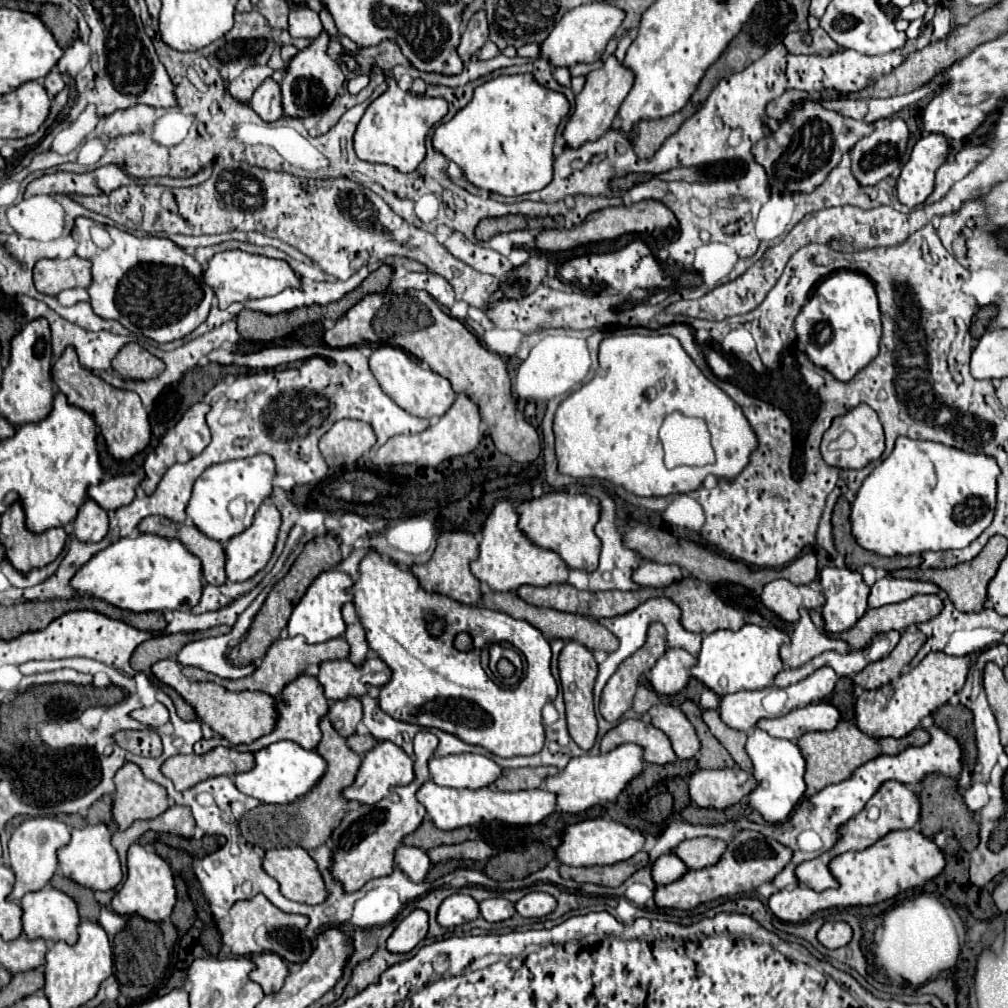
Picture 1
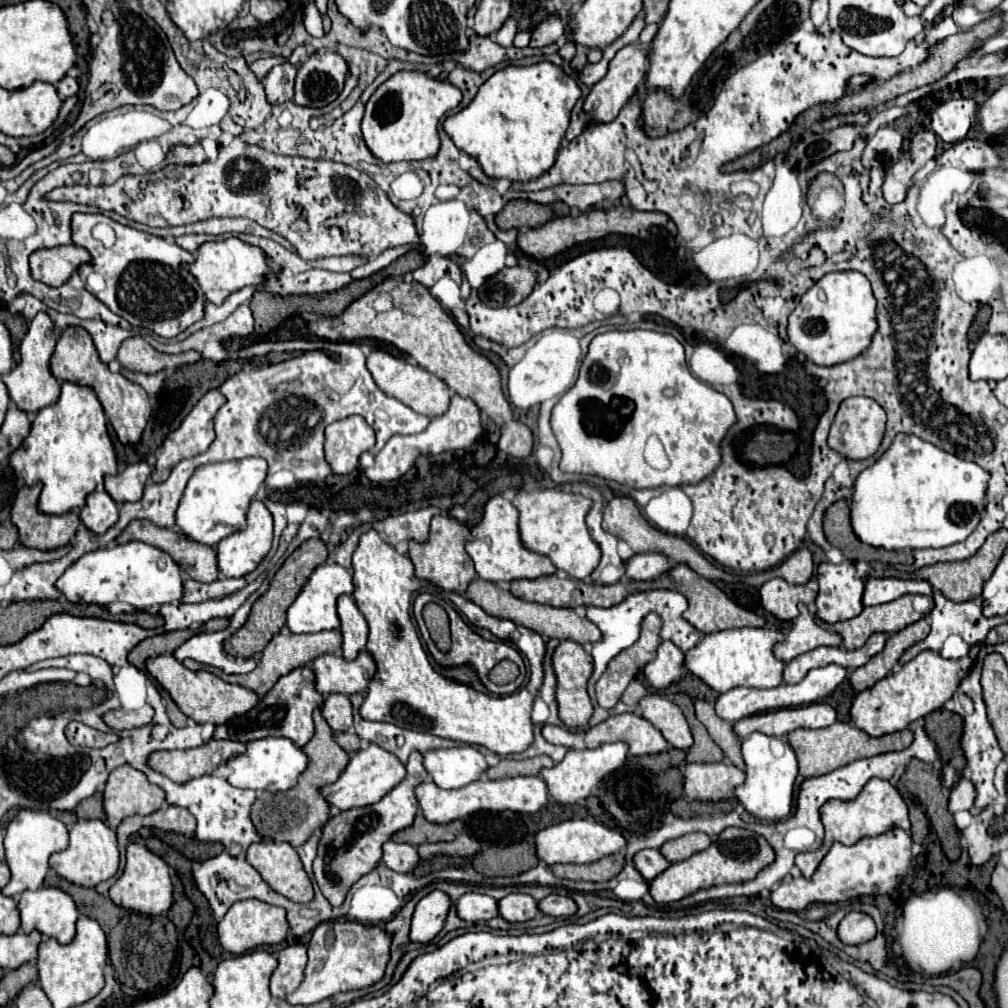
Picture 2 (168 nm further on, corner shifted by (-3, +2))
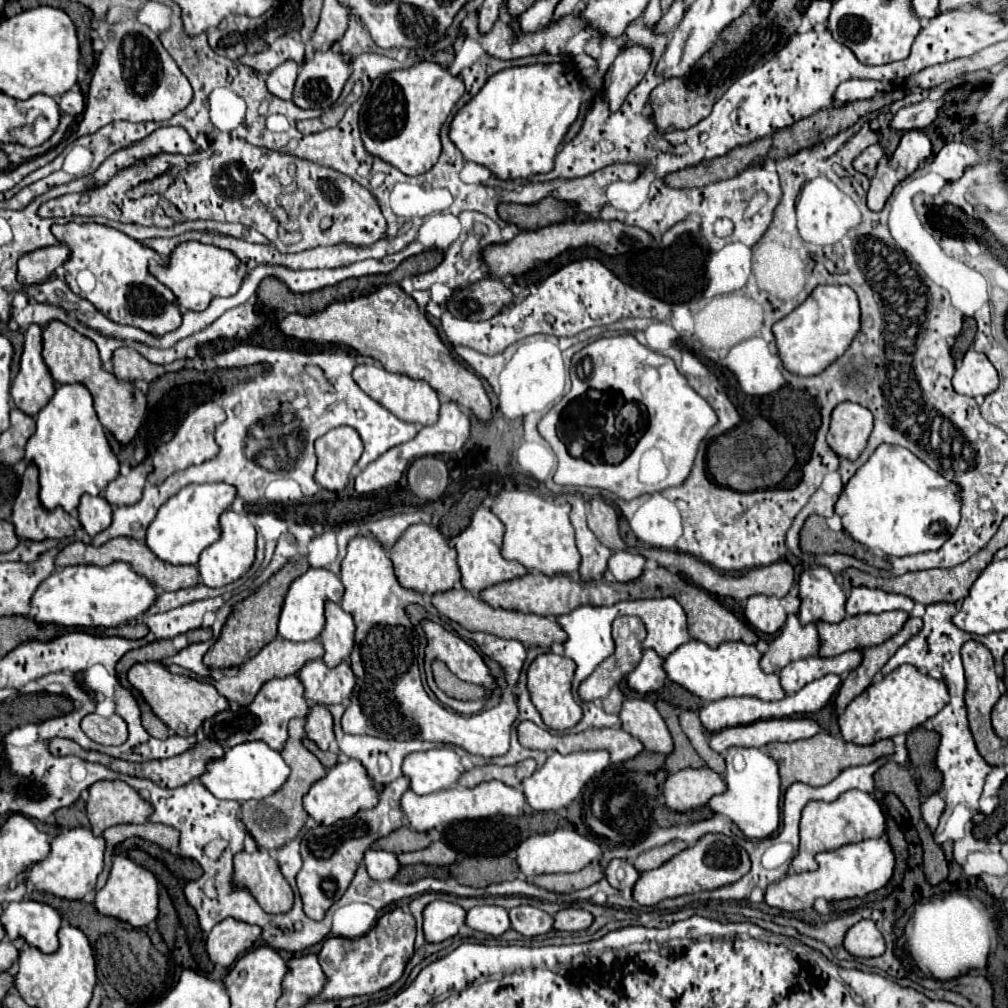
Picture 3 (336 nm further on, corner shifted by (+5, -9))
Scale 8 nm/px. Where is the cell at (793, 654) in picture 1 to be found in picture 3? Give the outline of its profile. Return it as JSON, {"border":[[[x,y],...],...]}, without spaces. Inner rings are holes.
{"border":[[[789,614],[779,636],[767,646],[761,668],[763,672],[779,672],[793,660],[815,656],[819,650],[819,634],[815,624],[803,626],[797,614]]]}

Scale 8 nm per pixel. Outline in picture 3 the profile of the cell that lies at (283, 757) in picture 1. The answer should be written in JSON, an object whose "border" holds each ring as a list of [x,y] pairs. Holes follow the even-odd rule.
{"border":[[[243,742],[229,750],[225,750],[223,758],[209,760],[205,772],[201,774],[201,784],[215,796],[225,800],[261,800],[273,792],[277,792],[289,776],[289,766],[281,758],[279,752],[269,750],[265,742]]]}

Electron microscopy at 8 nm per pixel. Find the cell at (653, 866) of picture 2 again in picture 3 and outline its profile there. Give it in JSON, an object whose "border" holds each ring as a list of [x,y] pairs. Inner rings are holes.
{"border":[[[611,860],[607,868],[603,868],[603,874],[605,880],[621,892],[629,892],[639,878],[639,872],[633,870],[633,866],[629,866],[627,860]]]}

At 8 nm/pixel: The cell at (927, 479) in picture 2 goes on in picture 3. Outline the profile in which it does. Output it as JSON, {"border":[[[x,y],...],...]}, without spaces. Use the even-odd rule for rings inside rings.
{"border":[[[881,444],[869,460],[851,476],[851,480],[845,484],[837,504],[835,512],[843,518],[843,528],[849,532],[849,536],[865,544],[869,548],[877,548],[887,556],[913,556],[929,550],[939,550],[953,534],[959,522],[959,488],[953,486],[953,482],[945,480],[939,472],[931,470],[925,462],[921,462],[915,454],[905,450],[903,446],[891,446]]]}

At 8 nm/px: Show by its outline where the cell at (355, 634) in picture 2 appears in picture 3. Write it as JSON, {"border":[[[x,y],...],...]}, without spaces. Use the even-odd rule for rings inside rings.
{"border":[[[327,600],[325,602],[325,626],[319,634],[319,640],[325,648],[323,662],[329,668],[335,668],[341,660],[349,658],[353,650],[353,632],[355,624],[349,612],[341,608],[341,604]]]}

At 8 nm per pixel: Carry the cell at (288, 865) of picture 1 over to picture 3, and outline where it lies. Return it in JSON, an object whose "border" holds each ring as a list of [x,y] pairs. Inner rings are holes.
{"border":[[[267,850],[235,854],[233,886],[247,888],[267,914],[283,914],[293,906],[295,894]]]}

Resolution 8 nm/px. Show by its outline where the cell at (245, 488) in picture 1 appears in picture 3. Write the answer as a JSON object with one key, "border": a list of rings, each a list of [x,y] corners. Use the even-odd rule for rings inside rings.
{"border":[[[223,482],[215,484],[189,484],[171,496],[157,512],[153,522],[147,528],[145,544],[147,548],[163,562],[169,564],[195,564],[199,554],[217,542],[221,536],[219,516],[229,510],[231,502],[235,500],[235,488],[225,486]]]}

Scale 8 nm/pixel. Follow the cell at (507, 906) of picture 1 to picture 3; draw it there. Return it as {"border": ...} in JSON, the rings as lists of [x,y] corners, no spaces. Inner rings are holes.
{"border":[[[517,906],[509,910],[513,930],[521,932],[523,936],[541,936],[553,930],[553,916],[535,908],[535,906]]]}

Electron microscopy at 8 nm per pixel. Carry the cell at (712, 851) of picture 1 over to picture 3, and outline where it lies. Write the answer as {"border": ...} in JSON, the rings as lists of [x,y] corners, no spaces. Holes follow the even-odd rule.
{"border":[[[673,840],[673,842],[667,842],[663,846],[655,846],[655,848],[643,852],[643,854],[639,854],[635,860],[631,860],[631,864],[639,872],[645,872],[645,870],[651,870],[651,868],[657,868],[657,866],[665,864],[669,858],[673,858],[673,854],[679,854],[685,848],[687,848],[685,842]]]}

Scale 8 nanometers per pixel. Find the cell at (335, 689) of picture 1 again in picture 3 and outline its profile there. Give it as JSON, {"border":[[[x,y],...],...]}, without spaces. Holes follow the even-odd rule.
{"border":[[[311,660],[299,670],[299,680],[305,686],[305,698],[317,704],[339,704],[351,696],[355,686],[349,662],[327,668],[323,660]]]}

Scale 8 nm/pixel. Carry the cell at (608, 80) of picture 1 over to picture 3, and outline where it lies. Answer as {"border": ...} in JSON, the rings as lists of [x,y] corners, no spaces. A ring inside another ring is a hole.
{"border":[[[629,46],[625,48],[611,68],[607,70],[607,82],[605,82],[605,98],[609,100],[611,110],[619,110],[625,102],[627,94],[641,82],[645,72],[651,64],[651,48],[643,46]]]}

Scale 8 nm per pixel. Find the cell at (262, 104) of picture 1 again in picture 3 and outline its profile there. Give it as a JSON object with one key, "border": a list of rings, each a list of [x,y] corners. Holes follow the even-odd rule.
{"border":[[[287,60],[281,66],[277,66],[277,70],[267,74],[269,92],[283,98],[283,100],[291,100],[297,72],[299,72],[299,64],[293,62],[293,60]]]}

